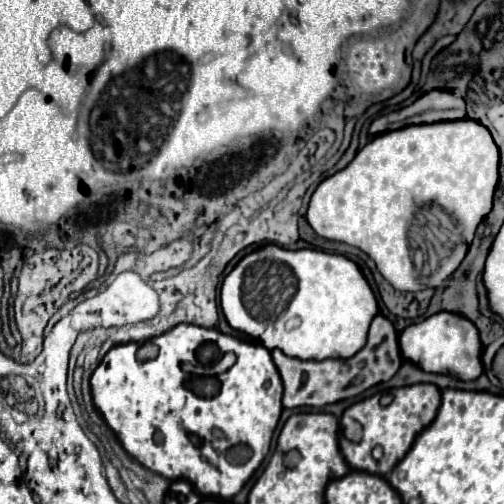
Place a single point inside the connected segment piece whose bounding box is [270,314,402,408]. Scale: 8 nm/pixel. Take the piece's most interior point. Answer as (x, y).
(306, 383)

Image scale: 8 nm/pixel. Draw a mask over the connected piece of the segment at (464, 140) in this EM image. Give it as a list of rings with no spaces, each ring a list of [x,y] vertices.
[[[456,120],[406,126],[376,136],[354,156],[354,160],[344,170],[320,182],[310,198],[306,220],[318,236],[346,242],[366,252],[376,262],[378,272],[396,290],[416,292],[422,288],[440,286],[440,282],[446,280],[458,268],[474,238],[478,224],[492,210],[492,196],[496,184],[498,148],[490,132],[482,124],[474,120]]]

